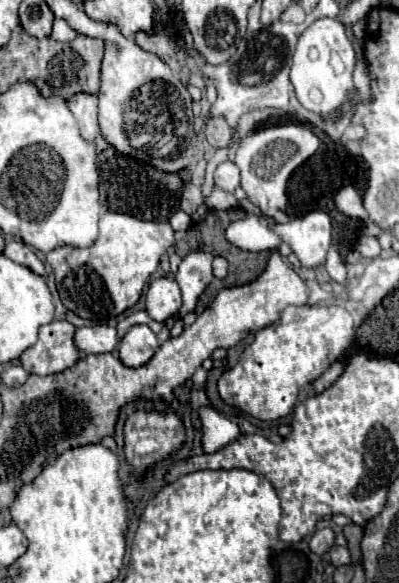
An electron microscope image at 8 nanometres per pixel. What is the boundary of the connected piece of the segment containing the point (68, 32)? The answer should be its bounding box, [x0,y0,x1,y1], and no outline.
[52,19,76,41]

